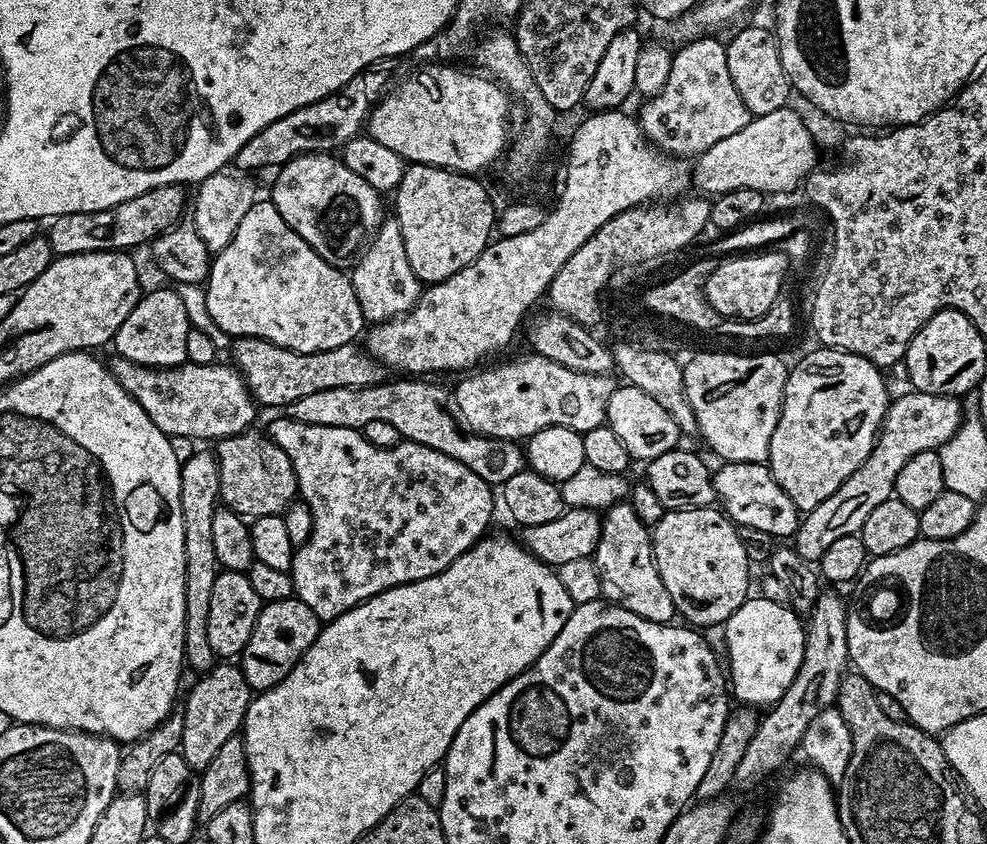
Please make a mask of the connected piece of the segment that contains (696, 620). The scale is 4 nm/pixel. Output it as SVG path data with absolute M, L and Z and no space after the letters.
M719 507L710 508L677 508L665 511L664 516L651 529L652 557L656 560L656 569L662 578L662 586L670 594L677 613L685 616L692 626L716 624L722 626L749 599L748 569L750 563L747 544L739 537L737 525L728 519Z

